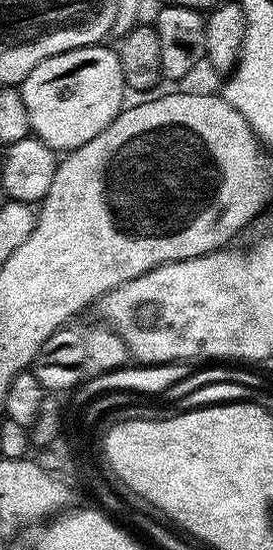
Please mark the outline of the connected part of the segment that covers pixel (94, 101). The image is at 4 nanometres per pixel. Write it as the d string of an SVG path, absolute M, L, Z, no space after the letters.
M88 44L63 54L47 56L23 77L19 85L23 103L27 106L32 135L58 154L74 152L79 146L91 142L91 138L102 132L126 103L127 87L120 69L120 60L113 48L105 47L101 44Z

